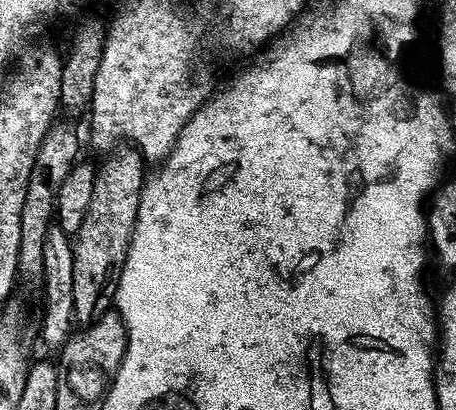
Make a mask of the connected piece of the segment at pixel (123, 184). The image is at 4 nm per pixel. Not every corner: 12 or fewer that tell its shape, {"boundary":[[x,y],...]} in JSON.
{"boundary":[[120,144],[73,236],[73,318],[112,309],[145,181]]}

